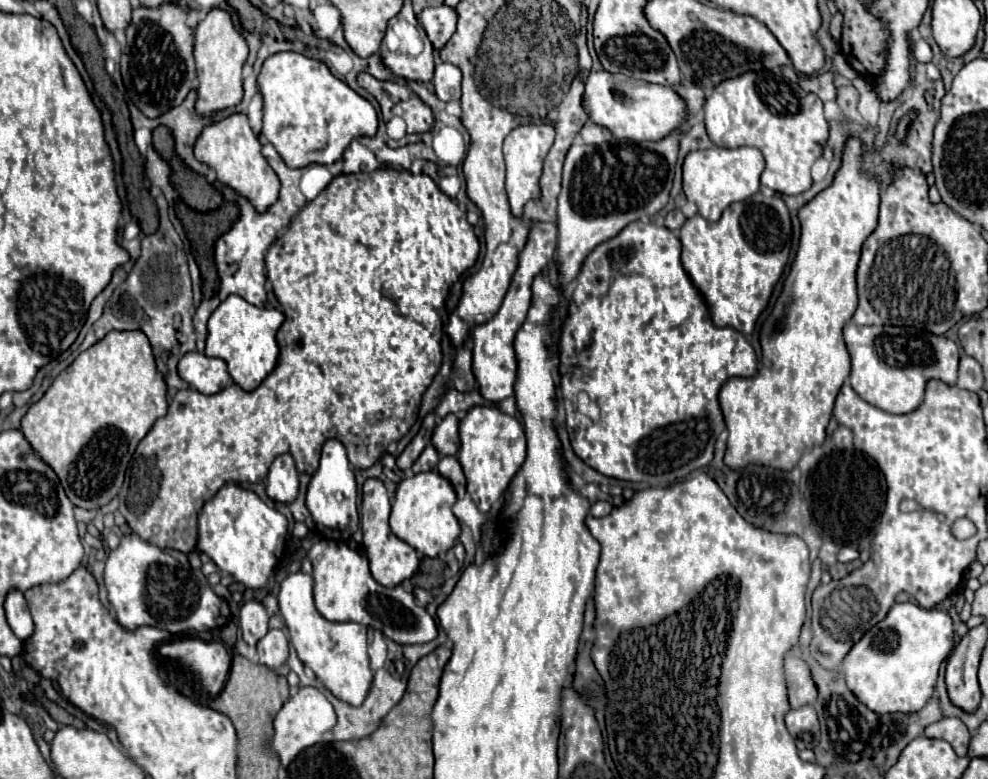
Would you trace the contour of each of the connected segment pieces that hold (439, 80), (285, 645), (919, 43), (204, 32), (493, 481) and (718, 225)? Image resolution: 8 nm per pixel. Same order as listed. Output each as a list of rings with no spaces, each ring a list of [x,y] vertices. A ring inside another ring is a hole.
[[[439,63],[435,67],[435,95],[441,101],[459,101],[459,85],[461,85],[461,73],[457,65],[451,63]]]
[[[269,629],[269,633],[257,643],[259,663],[277,669],[289,657],[289,641],[281,629]]]
[[[919,37],[919,39],[915,39],[913,41],[913,55],[917,57],[917,61],[921,61],[921,63],[927,63],[927,61],[931,61],[931,47]]]
[[[211,9],[195,29],[195,63],[199,77],[199,99],[197,111],[211,115],[215,111],[237,105],[243,97],[243,63],[249,55],[245,37],[237,31],[231,13],[227,9]]]
[[[477,405],[467,411],[465,419],[461,419],[459,435],[461,435],[459,463],[467,477],[467,491],[478,509],[487,513],[495,503],[501,501],[515,473],[521,469],[525,461],[527,451],[525,429],[519,419],[503,413],[501,409]]]
[[[751,195],[745,201],[729,205],[715,223],[705,221],[701,215],[685,221],[679,233],[683,245],[681,263],[709,303],[717,327],[731,327],[743,335],[753,333],[787,267],[791,237],[791,217],[779,195]]]

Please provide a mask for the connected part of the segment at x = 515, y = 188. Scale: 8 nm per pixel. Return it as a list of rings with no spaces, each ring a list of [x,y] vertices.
[[[553,123],[519,125],[505,139],[503,153],[505,153],[505,163],[507,163],[507,195],[509,195],[509,203],[511,203],[511,213],[517,219],[523,217],[523,209],[529,201],[539,201],[539,197],[541,197],[539,177],[543,171],[543,157],[547,157],[549,149],[553,145],[553,139],[555,139]]]

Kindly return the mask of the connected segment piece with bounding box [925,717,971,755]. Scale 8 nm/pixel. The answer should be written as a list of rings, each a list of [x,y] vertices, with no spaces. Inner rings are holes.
[[[943,717],[941,721],[931,723],[925,729],[925,735],[933,737],[933,739],[945,739],[953,745],[957,755],[967,755],[971,733],[969,733],[967,725],[957,717]]]

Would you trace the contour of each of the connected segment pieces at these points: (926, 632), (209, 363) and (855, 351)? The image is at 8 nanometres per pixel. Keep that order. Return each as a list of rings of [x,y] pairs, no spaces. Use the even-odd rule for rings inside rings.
[[[895,603],[887,617],[869,629],[843,659],[847,687],[875,713],[919,711],[935,691],[941,663],[953,649],[953,621],[947,611]]]
[[[199,351],[185,353],[179,361],[179,375],[197,391],[205,395],[219,393],[229,387],[231,375],[227,373],[227,363],[217,357],[207,357]]]
[[[849,321],[843,327],[843,337],[851,353],[851,387],[867,403],[887,413],[909,413],[919,407],[927,379],[941,379],[949,385],[957,381],[959,349],[955,341],[933,335],[915,327],[861,327]]]

